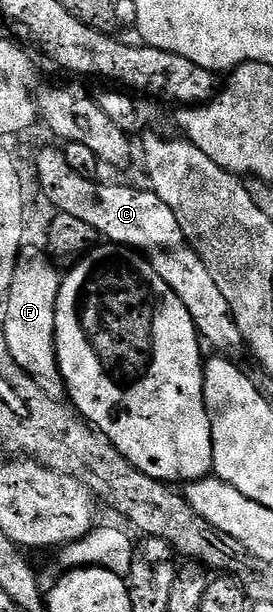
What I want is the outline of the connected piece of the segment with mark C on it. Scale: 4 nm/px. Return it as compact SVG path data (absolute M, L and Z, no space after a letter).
M64 149L45 150L37 158L37 178L41 181L41 186L45 189L45 198L54 206L53 210L75 216L76 219L83 220L86 224L91 224L97 230L98 235L106 243L127 246L138 254L144 254L153 263L155 272L167 280L171 292L183 300L183 305L187 307L187 312L191 312L191 320L197 326L197 333L201 335L206 343L214 346L214 351L229 352L225 350L242 349L243 341L239 332L239 324L233 319L231 308L219 292L211 272L207 272L207 264L199 260L199 256L193 251L188 240L183 236L183 228L179 228L179 220L175 220L175 212L159 196L153 193L152 189L132 190L129 186L108 186L105 182L97 182L93 178L84 178L71 164L67 164Z

